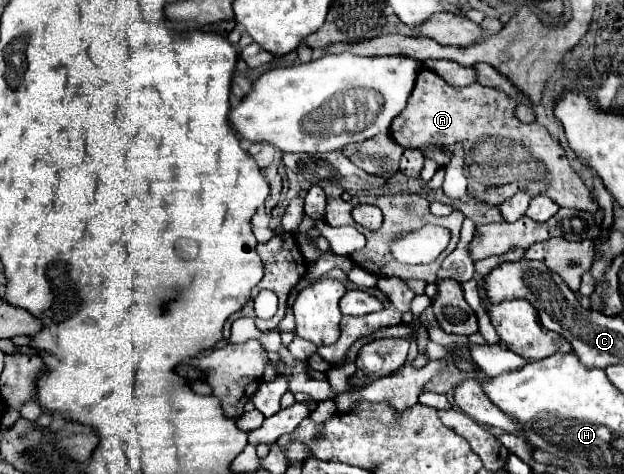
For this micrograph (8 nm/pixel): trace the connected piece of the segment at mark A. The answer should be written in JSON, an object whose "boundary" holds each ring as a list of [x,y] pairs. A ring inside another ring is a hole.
{"boundary":[[[419,69],[417,73],[417,81],[413,87],[413,93],[409,95],[407,107],[401,111],[401,115],[397,115],[391,123],[391,139],[401,145],[403,149],[421,149],[421,147],[445,147],[447,151],[453,153],[455,145],[461,143],[465,149],[465,177],[469,179],[467,185],[467,195],[475,197],[477,201],[487,203],[489,207],[497,207],[503,201],[507,201],[515,189],[527,189],[531,197],[535,195],[545,195],[549,199],[553,199],[559,207],[573,207],[579,211],[587,211],[587,213],[595,213],[597,211],[597,203],[591,197],[591,191],[585,187],[585,183],[579,179],[579,175],[569,167],[569,161],[565,157],[563,147],[549,135],[549,131],[539,125],[539,123],[521,123],[515,117],[515,107],[517,101],[513,97],[509,97],[505,91],[501,89],[493,89],[493,87],[485,87],[479,83],[467,85],[467,87],[451,87],[445,81],[441,81],[441,77],[429,69]],[[491,137],[499,139],[501,145],[489,145]]]}

